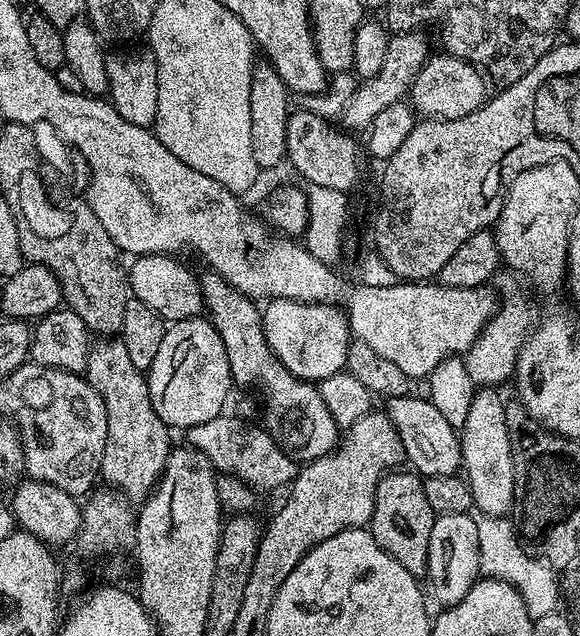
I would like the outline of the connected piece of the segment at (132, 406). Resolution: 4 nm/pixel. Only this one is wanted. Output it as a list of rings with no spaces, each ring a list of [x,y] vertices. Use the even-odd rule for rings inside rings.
[[[100,338],[88,349],[88,371],[86,379],[102,398],[106,406],[106,450],[102,450],[100,476],[109,489],[115,490],[129,502],[143,502],[148,499],[152,489],[160,481],[164,467],[168,461],[168,453],[172,451],[173,441],[168,441],[170,429],[158,418],[154,410],[154,402],[150,402],[148,377],[134,362],[130,362],[126,346],[119,338]]]

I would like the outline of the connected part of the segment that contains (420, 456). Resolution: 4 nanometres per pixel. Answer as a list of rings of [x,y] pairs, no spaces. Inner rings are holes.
[[[394,396],[387,404],[390,422],[394,422],[398,438],[402,438],[405,461],[421,477],[455,476],[461,471],[460,433],[450,426],[450,422],[446,422],[444,415],[432,405],[431,400]]]

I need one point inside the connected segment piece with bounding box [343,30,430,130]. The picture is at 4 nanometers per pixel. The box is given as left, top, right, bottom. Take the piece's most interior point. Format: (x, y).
(406, 52)

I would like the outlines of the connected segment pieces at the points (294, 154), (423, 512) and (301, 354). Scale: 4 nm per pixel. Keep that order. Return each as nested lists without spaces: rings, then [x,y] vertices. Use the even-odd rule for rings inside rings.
[[[293,111],[286,126],[286,160],[304,182],[348,194],[360,176],[360,148],[352,137],[355,135],[337,128],[316,112]]]
[[[404,471],[386,472],[378,482],[370,531],[374,542],[378,542],[378,546],[382,546],[382,550],[394,558],[394,562],[406,566],[412,576],[420,578],[428,570],[430,530],[436,525],[438,513],[426,500],[423,479],[415,471]]]
[[[270,300],[263,305],[262,319],[266,342],[270,346],[270,350],[274,350],[274,354],[283,362],[286,370],[290,370],[290,374],[294,374],[300,380],[319,382],[325,376],[345,371],[350,333],[348,318],[337,305],[307,304],[297,300]]]

